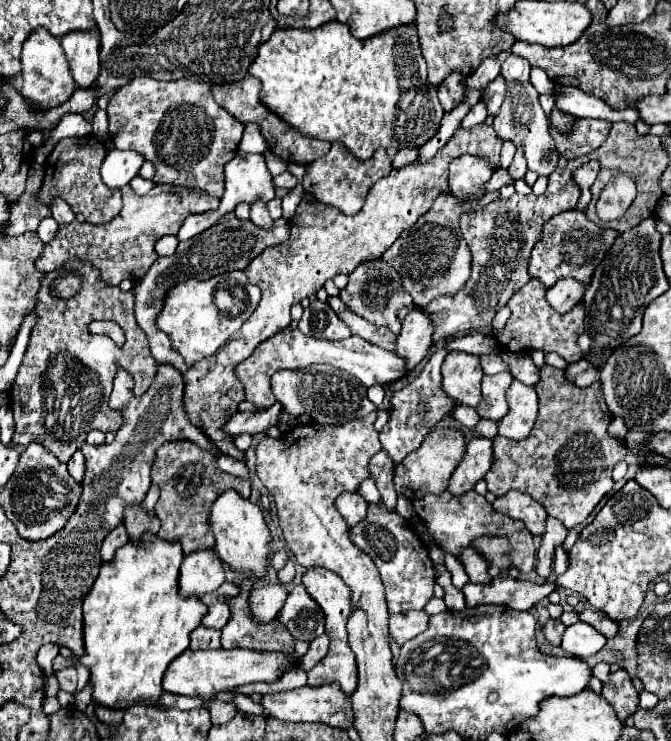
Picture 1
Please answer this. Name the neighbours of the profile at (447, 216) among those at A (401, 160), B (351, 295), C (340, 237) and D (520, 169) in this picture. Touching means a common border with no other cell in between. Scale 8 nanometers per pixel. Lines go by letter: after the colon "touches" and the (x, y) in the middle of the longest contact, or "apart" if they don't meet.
A: apart
B: touches (401, 280)
C: touches (413, 224)
D: apart

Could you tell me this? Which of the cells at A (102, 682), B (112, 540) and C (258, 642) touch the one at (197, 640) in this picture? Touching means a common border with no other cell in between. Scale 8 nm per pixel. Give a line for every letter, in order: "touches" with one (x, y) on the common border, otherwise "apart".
A: touches (190, 634)
B: apart
C: touches (219, 639)

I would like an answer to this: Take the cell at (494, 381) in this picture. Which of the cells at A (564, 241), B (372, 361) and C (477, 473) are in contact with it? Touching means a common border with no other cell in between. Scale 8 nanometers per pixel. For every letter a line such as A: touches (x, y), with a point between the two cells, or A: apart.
A: apart
B: apart
C: apart

